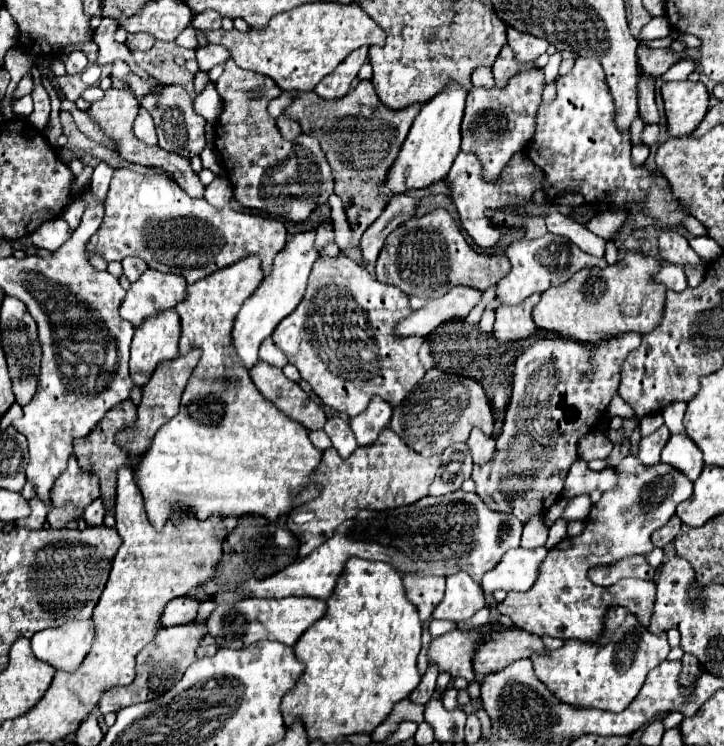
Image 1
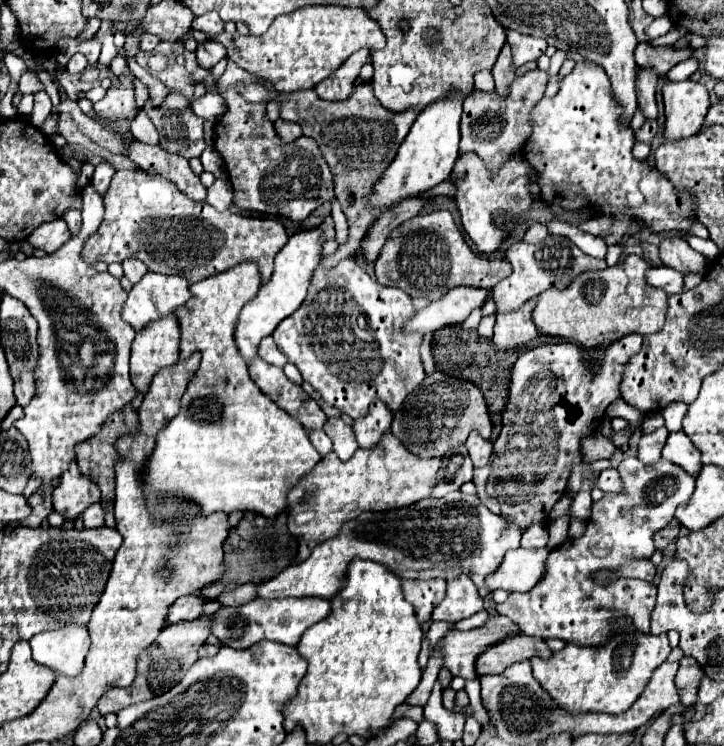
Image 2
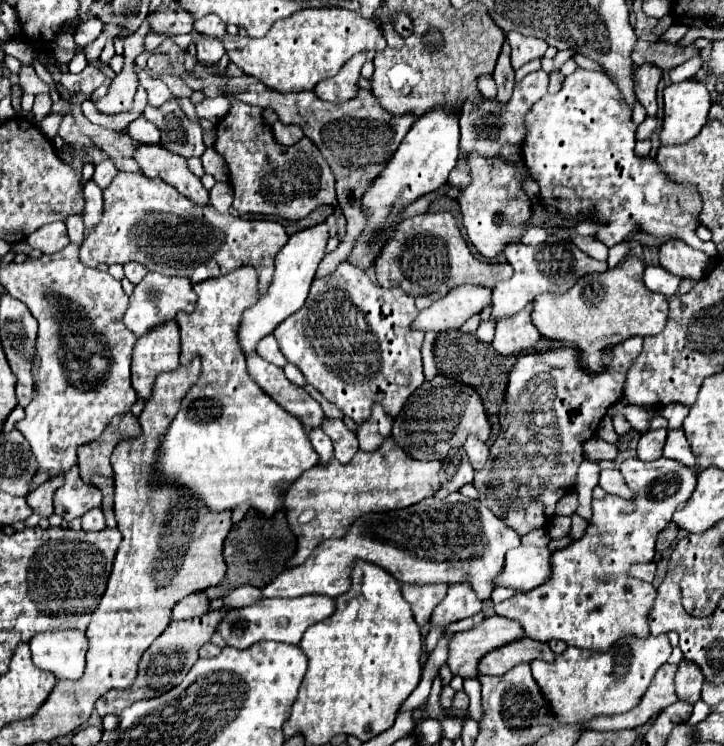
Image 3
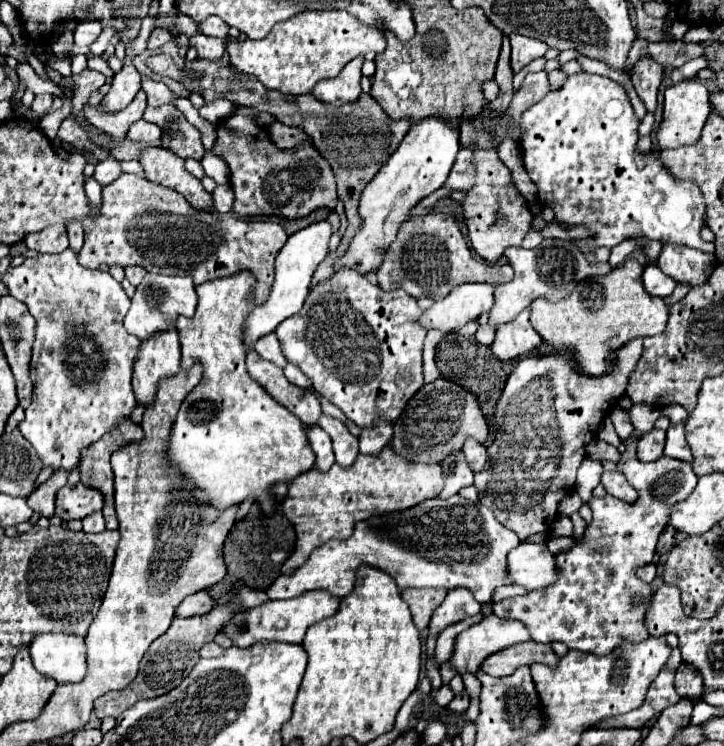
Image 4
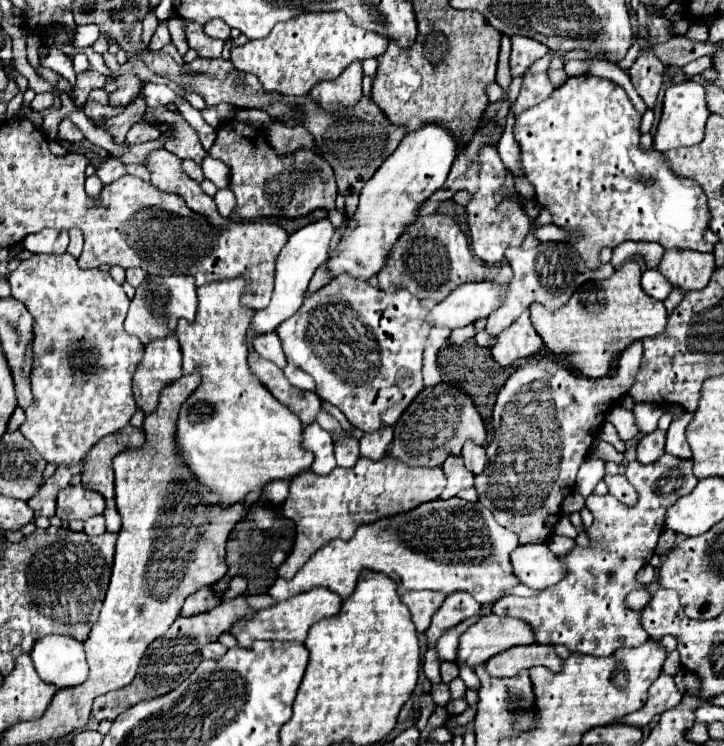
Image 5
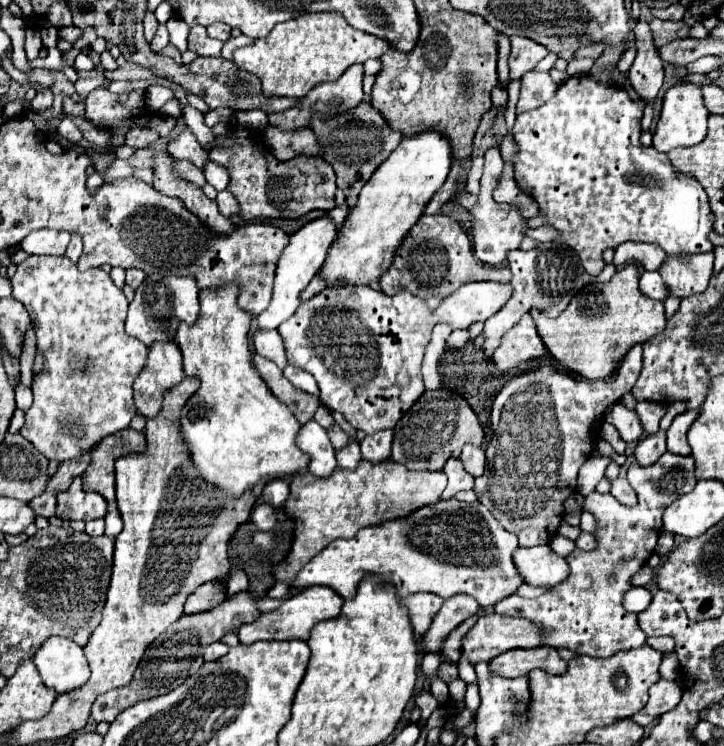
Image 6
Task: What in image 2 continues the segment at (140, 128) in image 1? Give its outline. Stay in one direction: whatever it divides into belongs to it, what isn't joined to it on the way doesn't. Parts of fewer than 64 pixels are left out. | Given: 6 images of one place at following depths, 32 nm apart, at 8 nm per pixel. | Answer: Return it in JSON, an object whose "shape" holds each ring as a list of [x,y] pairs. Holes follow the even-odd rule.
{"shape":[[[142,110],[130,124],[130,134],[144,144],[158,144],[158,130],[154,128],[154,124],[150,122],[150,118],[146,116],[146,112]]]}

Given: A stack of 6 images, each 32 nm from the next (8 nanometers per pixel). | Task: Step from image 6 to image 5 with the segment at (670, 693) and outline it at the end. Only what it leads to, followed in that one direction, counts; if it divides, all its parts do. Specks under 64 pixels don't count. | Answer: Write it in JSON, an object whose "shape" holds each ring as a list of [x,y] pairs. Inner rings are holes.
{"shape":[[[660,674],[660,678],[650,686],[646,706],[642,706],[642,710],[638,710],[634,714],[628,714],[626,718],[620,718],[618,722],[628,722],[628,724],[642,728],[642,726],[650,724],[656,714],[662,714],[662,712],[674,708],[676,704],[678,704],[678,688],[674,684],[674,678]]]}

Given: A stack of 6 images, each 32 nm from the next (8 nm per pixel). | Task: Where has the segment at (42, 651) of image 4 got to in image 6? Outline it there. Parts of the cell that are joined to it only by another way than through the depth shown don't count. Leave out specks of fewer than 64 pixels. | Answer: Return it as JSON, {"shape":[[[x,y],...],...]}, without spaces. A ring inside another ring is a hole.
{"shape":[[[48,638],[34,654],[34,664],[44,684],[56,694],[66,694],[84,686],[90,678],[90,668],[82,648],[70,638]]]}

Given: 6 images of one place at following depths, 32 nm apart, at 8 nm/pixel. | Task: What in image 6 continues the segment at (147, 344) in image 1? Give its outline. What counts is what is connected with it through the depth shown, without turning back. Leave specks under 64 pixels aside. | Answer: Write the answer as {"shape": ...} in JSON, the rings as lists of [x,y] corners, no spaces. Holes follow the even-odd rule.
{"shape":[[[154,342],[154,346],[150,346],[148,362],[134,382],[134,402],[138,414],[144,418],[158,416],[164,394],[182,380],[182,354],[176,342]]]}

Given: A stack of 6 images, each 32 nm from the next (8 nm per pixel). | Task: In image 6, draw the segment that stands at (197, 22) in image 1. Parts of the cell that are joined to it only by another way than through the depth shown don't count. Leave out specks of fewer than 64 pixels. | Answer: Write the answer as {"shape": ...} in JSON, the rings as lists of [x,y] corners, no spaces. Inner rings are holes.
{"shape":[[[216,22],[216,24],[212,24],[212,26],[208,26],[206,28],[208,30],[208,34],[210,34],[210,38],[218,38],[218,40],[222,40],[222,42],[226,42],[228,38],[230,38],[230,26],[228,24],[222,24],[222,22]]]}

